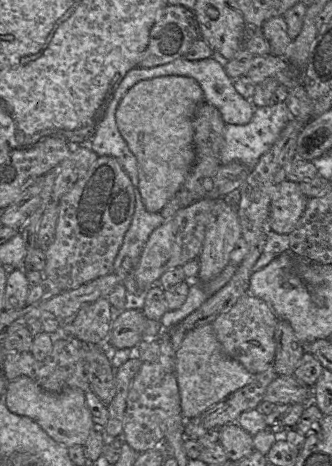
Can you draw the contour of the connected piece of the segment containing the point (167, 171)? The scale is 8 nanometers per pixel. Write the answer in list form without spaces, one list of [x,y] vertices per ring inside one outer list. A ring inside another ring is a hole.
[[[168,75],[139,81],[117,108],[117,126],[136,156],[138,189],[148,212],[162,210],[180,190],[195,162],[193,118],[203,101],[203,90],[195,79]]]

